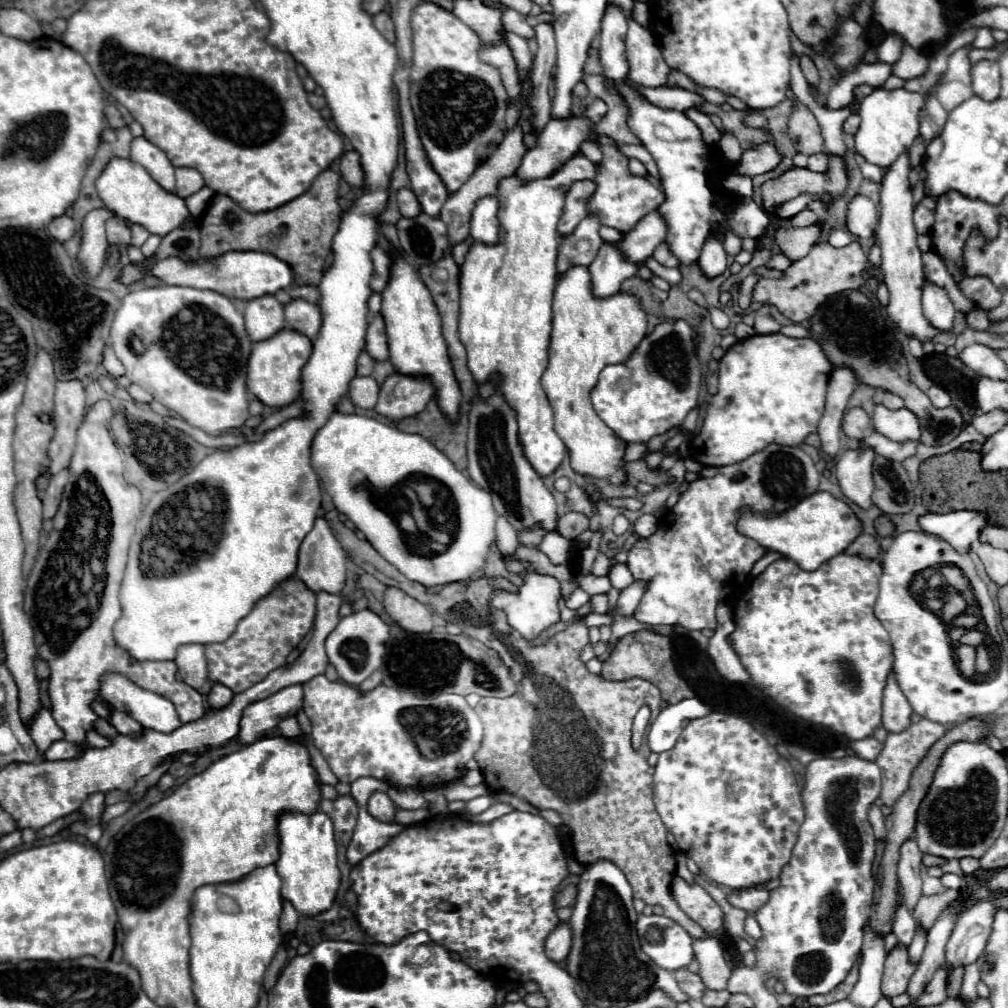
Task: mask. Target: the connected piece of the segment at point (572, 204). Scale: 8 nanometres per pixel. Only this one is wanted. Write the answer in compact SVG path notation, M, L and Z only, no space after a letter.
M586 179L586 181L578 181L572 185L572 189L566 195L566 207L564 213L558 221L558 233L560 237L568 237L574 227L588 215L586 211L586 201L588 197L594 193L594 181Z

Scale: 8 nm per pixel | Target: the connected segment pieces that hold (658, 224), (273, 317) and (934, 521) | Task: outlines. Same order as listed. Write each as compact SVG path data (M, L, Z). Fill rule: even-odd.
M652 211L646 217L642 217L640 223L616 243L616 247L620 249L626 261L642 267L646 259L652 257L654 249L664 241L664 237L666 237L666 223L658 215L658 211Z
M264 295L250 299L244 309L246 331L252 341L264 341L286 327L284 309L274 299L274 295Z
M952 511L952 513L944 513L944 515L940 515L940 513L930 513L930 515L920 517L918 523L922 525L922 531L942 537L942 539L948 541L958 553L968 553L970 547L972 547L972 543L978 541L980 531L988 525L988 513L984 513L984 511Z

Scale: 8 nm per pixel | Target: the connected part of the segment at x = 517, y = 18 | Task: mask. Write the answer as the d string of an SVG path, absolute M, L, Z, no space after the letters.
M502 7L504 11L504 17L502 17L502 23L506 27L506 31L512 31L524 39L534 39L536 33L534 33L534 27L526 21L524 15L520 15L518 11L514 9L508 9L508 7Z

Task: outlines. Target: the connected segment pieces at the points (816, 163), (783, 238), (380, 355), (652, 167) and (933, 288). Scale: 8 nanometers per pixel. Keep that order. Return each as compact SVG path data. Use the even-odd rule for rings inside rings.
M816 153L808 157L808 169L816 173L826 173L828 171L828 155L826 153Z
M820 223L804 229L788 229L786 233L780 233L776 241L790 261L798 261L808 255L808 245L814 245L814 235L820 235L820 231L822 231Z
M374 315L372 321L370 321L370 325L368 325L366 351L368 351L376 361L388 359L388 337L386 337L384 317L382 317L382 315Z
M618 145L618 149L622 149L622 153L626 153L626 157L634 157L634 159L642 161L646 169L648 169L648 175L658 177L656 163L654 163L654 159L650 157L650 153L642 145Z
M924 281L922 307L924 307L924 315L930 319L930 323L934 327L938 327L940 331L952 329L956 309L954 309L950 297L946 295L946 291L942 287L934 285L932 281Z

